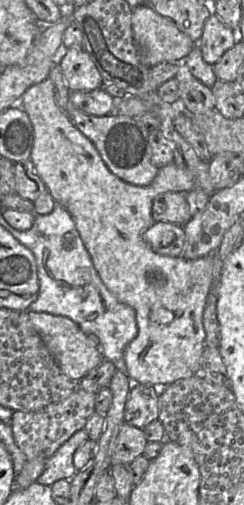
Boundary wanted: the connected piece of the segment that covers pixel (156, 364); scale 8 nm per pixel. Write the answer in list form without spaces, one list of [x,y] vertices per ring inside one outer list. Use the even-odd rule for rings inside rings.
[[[47,78],[32,85],[22,95],[19,105],[28,115],[34,133],[30,160],[47,191],[57,204],[64,206],[72,216],[80,238],[90,254],[94,267],[107,289],[136,313],[137,336],[126,346],[124,359],[130,390],[138,384],[170,385],[180,379],[194,376],[200,367],[206,333],[203,311],[212,286],[212,257],[188,260],[154,252],[143,235],[154,222],[152,203],[156,196],[166,192],[189,192],[195,187],[192,178],[174,162],[159,169],[147,186],[127,183],[114,175],[102,160],[93,143],[74,125],[55,100],[54,85]]]

